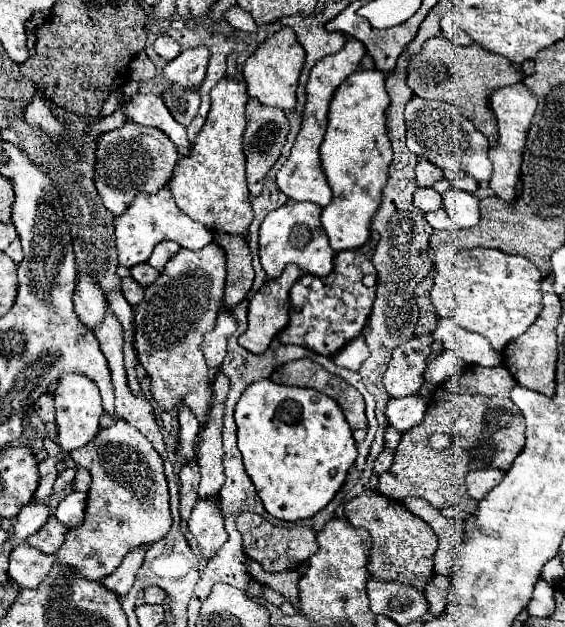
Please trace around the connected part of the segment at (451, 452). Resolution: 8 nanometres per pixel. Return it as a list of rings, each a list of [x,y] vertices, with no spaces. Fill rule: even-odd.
[[[477,364],[463,366],[455,378],[439,384],[429,398],[429,408],[427,408],[425,420],[419,426],[415,426],[403,434],[403,438],[395,450],[395,460],[393,460],[391,468],[379,476],[377,490],[387,498],[401,500],[401,498],[409,498],[409,496],[421,496],[437,508],[449,506],[449,508],[457,508],[461,512],[471,512],[471,508],[475,508],[475,504],[479,504],[479,502],[467,494],[465,486],[453,486],[453,476],[457,478],[457,482],[461,482],[461,480],[465,480],[467,472],[471,472],[471,470],[499,468],[501,472],[507,472],[507,468],[511,468],[515,456],[523,450],[523,444],[525,444],[523,414],[509,398],[511,386],[515,386],[515,378],[511,376],[511,372],[505,366],[485,368],[485,366],[477,366]],[[431,434],[447,434],[451,444],[441,450],[431,448],[429,446]]]

